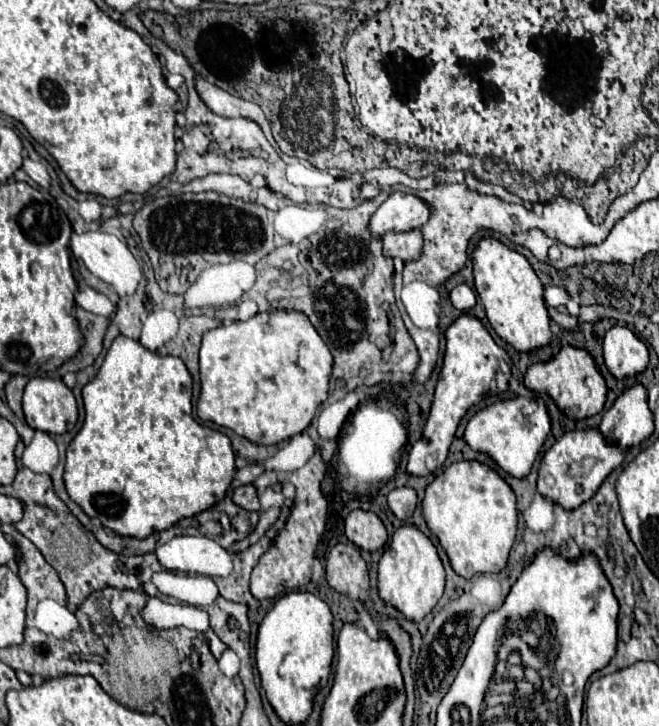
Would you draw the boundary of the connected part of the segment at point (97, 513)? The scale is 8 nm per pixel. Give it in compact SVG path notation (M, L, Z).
M125 336L113 340L97 376L83 386L85 422L71 440L65 462L67 492L89 518L99 518L105 528L121 536L147 538L225 496L235 476L231 440L193 420L191 394L193 380L183 360L151 352Z

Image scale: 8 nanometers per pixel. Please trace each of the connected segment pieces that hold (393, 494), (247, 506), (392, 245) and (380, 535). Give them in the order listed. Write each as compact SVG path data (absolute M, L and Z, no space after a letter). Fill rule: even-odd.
M395 488L389 492L387 496L389 500L389 508L391 512L399 518L399 520L409 520L415 512L417 506L417 494L413 488Z
M251 484L233 490L233 502L243 510L259 510L259 496Z
M389 232L383 236L383 254L389 258L401 258L403 262L417 260L423 250L421 232Z
M353 510L349 514L345 522L345 534L353 544L357 544L365 552L377 552L389 540L383 522L373 512L365 510Z

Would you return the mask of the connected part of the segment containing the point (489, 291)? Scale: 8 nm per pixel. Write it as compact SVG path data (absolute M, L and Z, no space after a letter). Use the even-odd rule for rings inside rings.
M483 238L473 252L473 276L489 324L499 338L519 352L531 352L551 342L553 334L549 328L543 284L523 254L511 250L495 238Z

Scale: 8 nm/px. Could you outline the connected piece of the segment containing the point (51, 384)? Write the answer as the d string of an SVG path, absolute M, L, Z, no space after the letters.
M31 378L23 394L25 420L33 430L63 434L77 422L73 392L55 378Z

